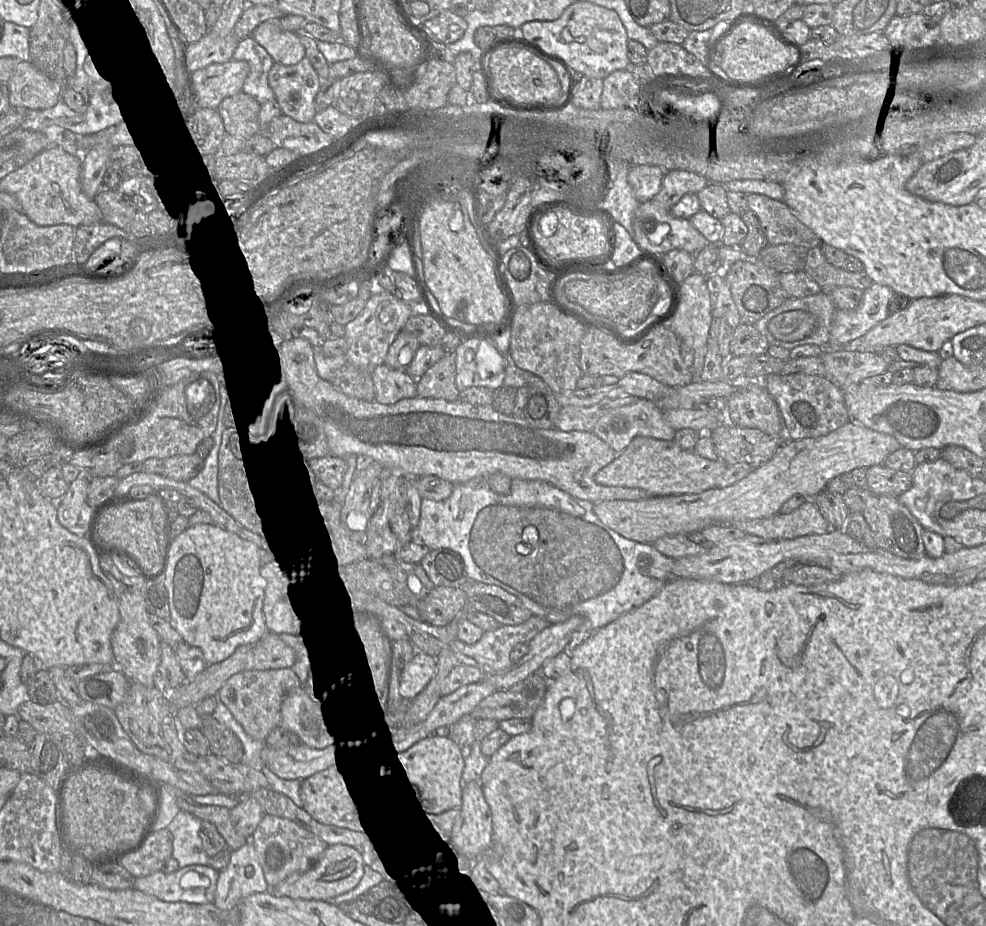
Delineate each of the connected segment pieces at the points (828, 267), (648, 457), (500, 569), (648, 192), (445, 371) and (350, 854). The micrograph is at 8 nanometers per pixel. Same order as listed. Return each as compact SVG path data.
M814 247L808 250L804 271L823 290L846 286L864 291L873 283L864 270L861 272L849 272L845 268L834 267L825 258L821 247Z
M637 436L622 453L618 454L615 460L595 475L595 481L603 486L639 488L646 491L651 497L698 494L716 487L718 478L725 472L727 467L720 459L709 460L699 456L694 450L683 450L674 441Z
M475 478L468 482L455 485L451 495L445 500L433 501L422 499L419 524L411 531L411 541L426 545L430 550L450 549L457 552L464 560L468 578L501 587L518 597L534 616L544 618L551 624L564 622L572 616L582 616L584 622L574 632L567 647L567 649L571 649L583 642L593 631L603 628L620 616L643 605L654 597L668 580L674 577L671 573L673 559L661 554L652 544L639 543L624 538L603 524L593 512L593 505L592 502L576 499L563 490L539 480L512 479L509 493L501 495L490 488L488 478Z
M656 165L631 166L628 182L640 204L653 200L659 193L666 172Z
M446 354L416 381L417 396L457 401L456 361L454 354Z
M344 844L328 845L316 862L302 874L292 874L270 890L275 896L304 900L330 900L354 889L364 875L365 860L362 854Z

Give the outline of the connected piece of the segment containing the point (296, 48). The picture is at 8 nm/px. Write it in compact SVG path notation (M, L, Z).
M279 18L266 20L252 32L253 38L269 53L274 62L293 65L305 57L299 33L283 30Z

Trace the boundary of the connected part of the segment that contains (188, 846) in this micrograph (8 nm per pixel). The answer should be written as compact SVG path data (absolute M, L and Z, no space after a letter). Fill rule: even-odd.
M180 810L168 825L167 829L172 835L172 857L179 864L179 868L190 865L209 866L210 858L203 849L203 843L199 836L202 820L194 815Z

